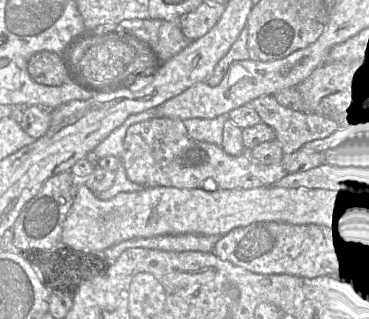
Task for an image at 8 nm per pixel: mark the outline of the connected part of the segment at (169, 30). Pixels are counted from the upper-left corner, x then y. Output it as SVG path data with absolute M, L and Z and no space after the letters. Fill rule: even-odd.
M181 18L127 19L120 22L118 26L127 28L148 41L164 61L172 58L192 42L182 32Z

